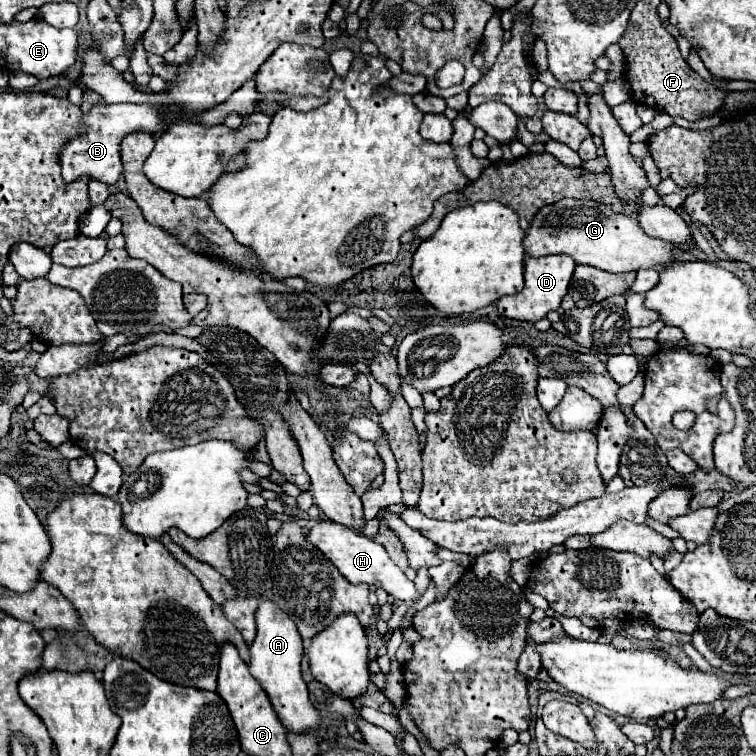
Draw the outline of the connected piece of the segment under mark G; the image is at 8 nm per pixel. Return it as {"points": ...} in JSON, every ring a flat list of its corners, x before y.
{"points":[[563,198,555,204,543,206,535,218,531,220,531,228,525,232,523,238,525,254,539,258,547,254,569,254,577,264,587,264,595,266,605,272,629,272,629,270,641,270,641,268,665,268,673,262,671,252,673,246,669,242,663,242,659,238,647,236,641,226,637,224,635,218,625,216,625,214,615,214,611,212,609,206,593,202,593,200,573,200,573,198]]}

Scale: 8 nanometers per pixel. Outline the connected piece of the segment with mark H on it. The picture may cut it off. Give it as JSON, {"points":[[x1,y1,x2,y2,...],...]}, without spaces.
{"points":[[319,522,315,524,307,534,307,540,317,546,333,564,335,568,343,574,343,578,347,578,351,584,369,584,369,586,381,586,387,594,395,596,397,600,411,600,417,596,417,590,415,590,415,584,411,580,407,580,405,572,395,566,391,562,391,558,387,556,385,548,377,542,373,542,371,538,367,536,361,536,357,534,355,530,351,528,345,528,345,526,339,526,339,524,333,524,333,522]]}

